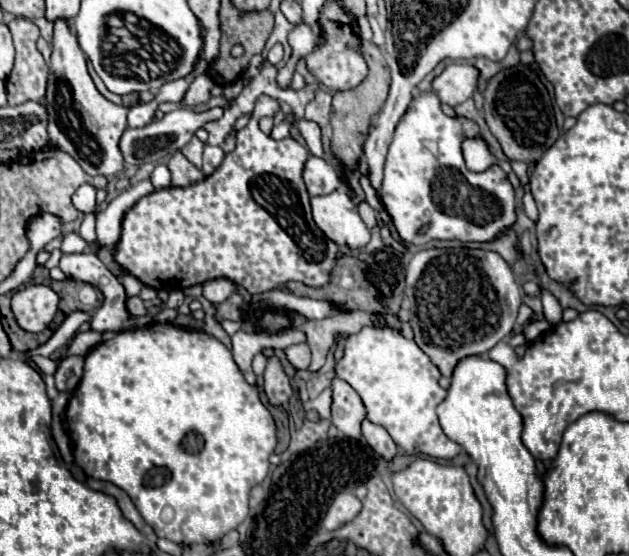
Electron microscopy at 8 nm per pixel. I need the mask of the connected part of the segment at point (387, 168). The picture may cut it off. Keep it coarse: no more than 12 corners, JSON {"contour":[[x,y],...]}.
{"contour":[[432,93],[396,125],[378,197],[402,241],[494,241],[514,189]]}

